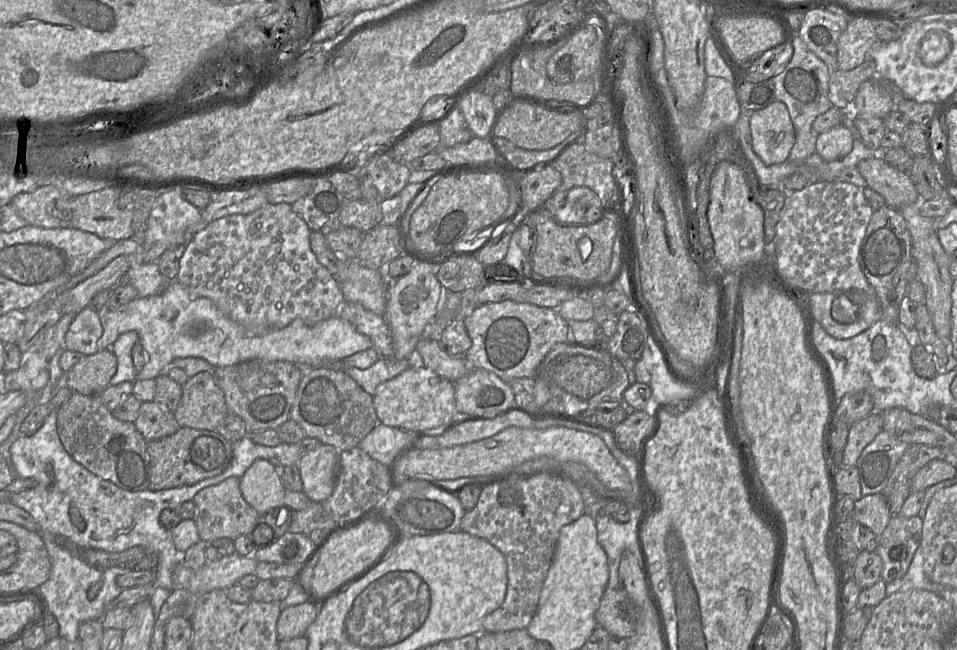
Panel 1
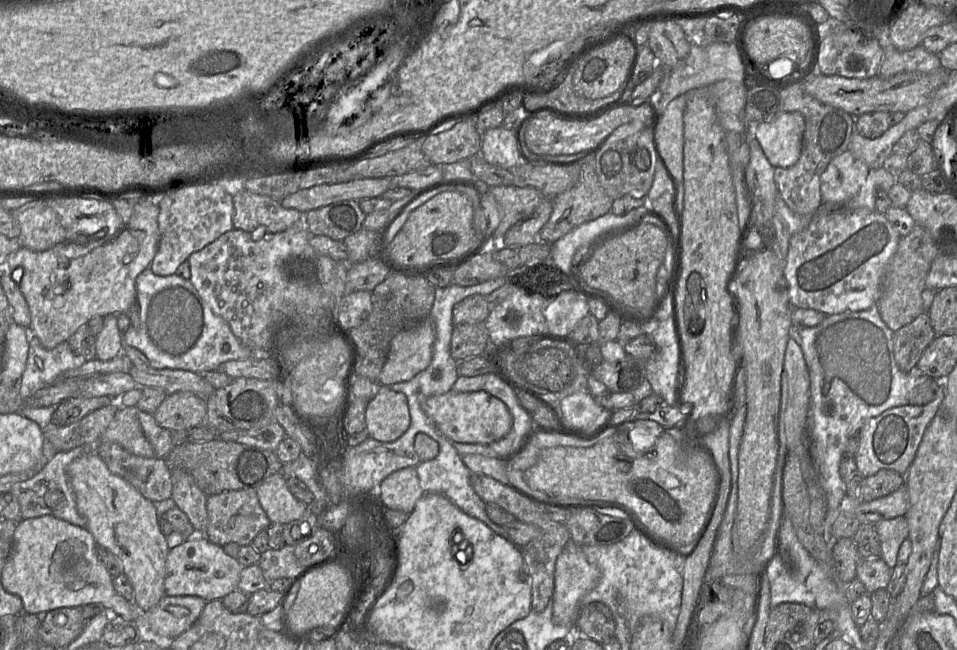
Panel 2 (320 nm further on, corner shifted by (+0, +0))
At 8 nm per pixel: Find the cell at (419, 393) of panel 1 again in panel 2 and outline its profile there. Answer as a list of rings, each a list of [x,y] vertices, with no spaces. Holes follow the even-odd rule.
[[[451,390],[431,396],[422,403],[422,410],[443,436],[461,443],[492,443],[502,439],[512,426],[506,404],[485,391],[459,393]]]

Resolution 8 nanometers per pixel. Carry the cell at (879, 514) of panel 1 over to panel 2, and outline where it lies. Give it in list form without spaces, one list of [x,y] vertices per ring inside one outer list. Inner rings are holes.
[[[905,516],[882,520],[875,525],[881,546],[881,558],[893,569],[901,544],[909,537],[909,526]]]

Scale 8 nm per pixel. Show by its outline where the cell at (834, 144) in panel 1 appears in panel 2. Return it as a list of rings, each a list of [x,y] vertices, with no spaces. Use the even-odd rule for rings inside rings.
[[[850,150],[833,158],[820,177],[822,202],[844,204],[853,199],[864,184],[870,168]]]

